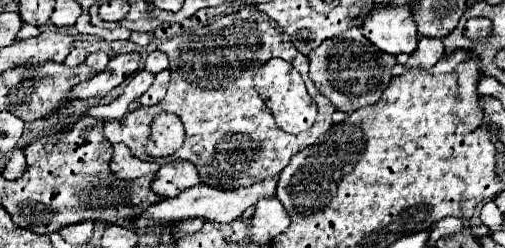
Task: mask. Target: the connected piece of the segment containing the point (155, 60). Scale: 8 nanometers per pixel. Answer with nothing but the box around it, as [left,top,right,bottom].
[145,51,169,73]

